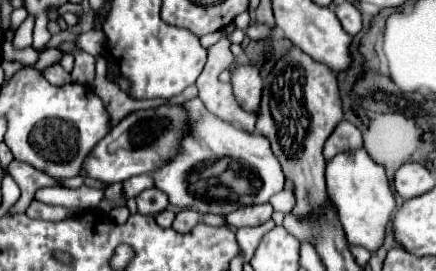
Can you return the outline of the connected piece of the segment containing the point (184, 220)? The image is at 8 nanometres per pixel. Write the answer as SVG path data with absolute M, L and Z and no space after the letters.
M184 209L176 215L172 229L180 231L180 233L188 233L196 223L200 223L200 213L196 213L194 209Z

